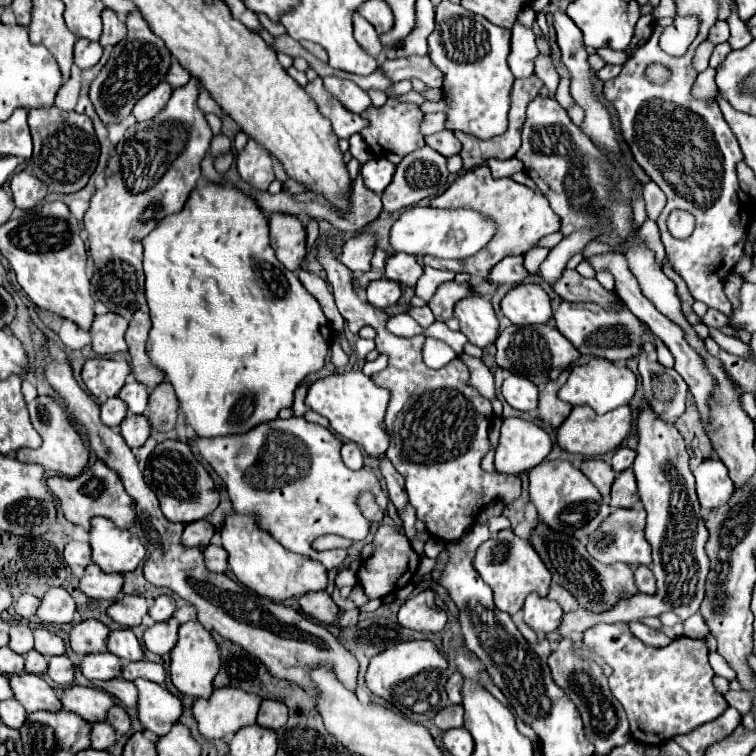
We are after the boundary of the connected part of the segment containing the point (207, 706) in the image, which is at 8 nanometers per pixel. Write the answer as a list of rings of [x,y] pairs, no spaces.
[[[232,688],[214,690],[212,696],[206,700],[204,698],[194,700],[192,712],[198,722],[198,732],[206,740],[226,740],[228,742],[240,728],[256,724],[256,714],[258,714],[260,702],[262,702],[260,698],[256,698],[254,694],[246,694],[242,690],[232,690]]]

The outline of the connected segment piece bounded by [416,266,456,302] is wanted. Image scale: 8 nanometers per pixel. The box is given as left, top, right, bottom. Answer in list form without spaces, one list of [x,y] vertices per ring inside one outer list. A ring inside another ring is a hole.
[[[426,266],[424,268],[424,274],[422,274],[422,278],[418,280],[418,284],[416,284],[416,296],[420,296],[422,300],[430,300],[432,298],[432,292],[436,292],[436,288],[440,286],[440,284],[444,284],[444,282],[448,282],[448,280],[454,280],[454,272],[450,272],[450,270],[434,270],[434,268],[430,268],[430,266]]]

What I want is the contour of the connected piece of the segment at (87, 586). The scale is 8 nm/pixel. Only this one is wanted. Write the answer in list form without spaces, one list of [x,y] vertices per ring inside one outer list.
[[[94,562],[86,566],[84,576],[80,578],[80,590],[88,598],[96,600],[114,600],[122,590],[122,574],[104,574]]]

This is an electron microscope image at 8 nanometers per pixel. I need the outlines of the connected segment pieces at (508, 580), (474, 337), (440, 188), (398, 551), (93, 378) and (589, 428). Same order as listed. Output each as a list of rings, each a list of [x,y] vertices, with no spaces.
[[[510,528],[494,534],[476,550],[474,568],[478,570],[482,580],[492,588],[496,608],[508,612],[510,616],[522,608],[524,598],[530,592],[538,592],[540,596],[546,596],[552,579],[552,573],[544,566],[540,556],[532,550],[530,542],[518,538]]]
[[[468,296],[454,306],[454,316],[460,320],[460,332],[470,344],[484,348],[498,336],[498,318],[492,304],[482,296]]]
[[[424,146],[420,150],[414,150],[412,154],[404,156],[402,162],[396,166],[396,174],[392,178],[392,184],[382,192],[382,204],[386,212],[396,212],[402,208],[408,208],[424,198],[434,198],[446,190],[448,184],[448,170],[446,170],[446,158],[432,150],[430,146]]]
[[[386,524],[378,526],[376,536],[374,536],[374,544],[376,544],[376,550],[374,550],[372,558],[368,558],[366,562],[362,562],[362,566],[358,570],[358,582],[364,588],[364,592],[366,592],[368,598],[384,598],[386,594],[390,594],[390,592],[394,592],[394,590],[400,588],[400,584],[404,582],[402,576],[406,572],[416,572],[420,558],[412,550],[408,538],[402,532],[398,532],[396,528],[386,526]]]
[[[122,356],[92,358],[92,360],[86,360],[86,364],[82,368],[82,380],[84,380],[88,392],[98,402],[118,396],[128,374],[130,374],[130,364]]]
[[[574,406],[566,422],[558,428],[558,444],[562,450],[572,454],[582,454],[586,458],[604,456],[616,450],[632,434],[632,410],[630,406],[620,406],[604,416],[598,416],[590,406]]]

